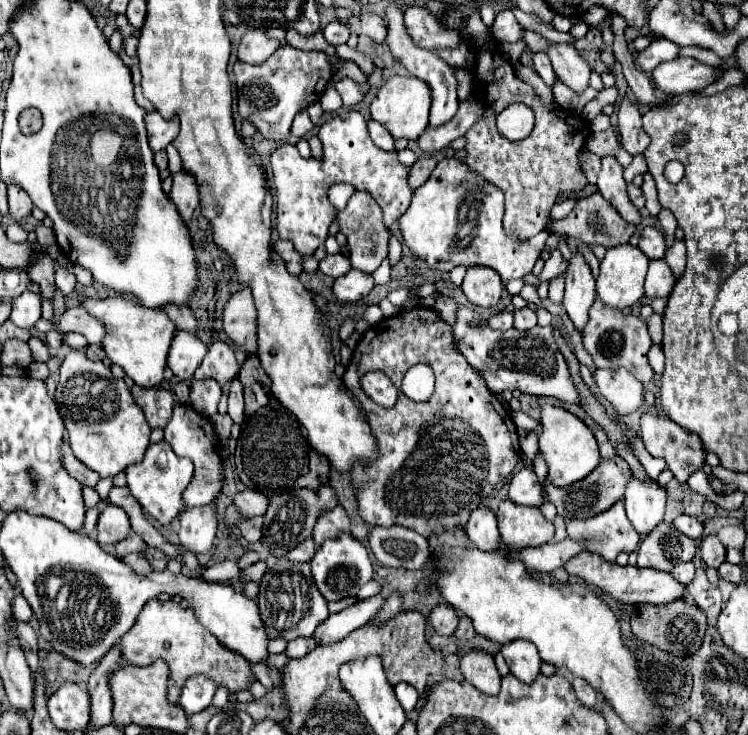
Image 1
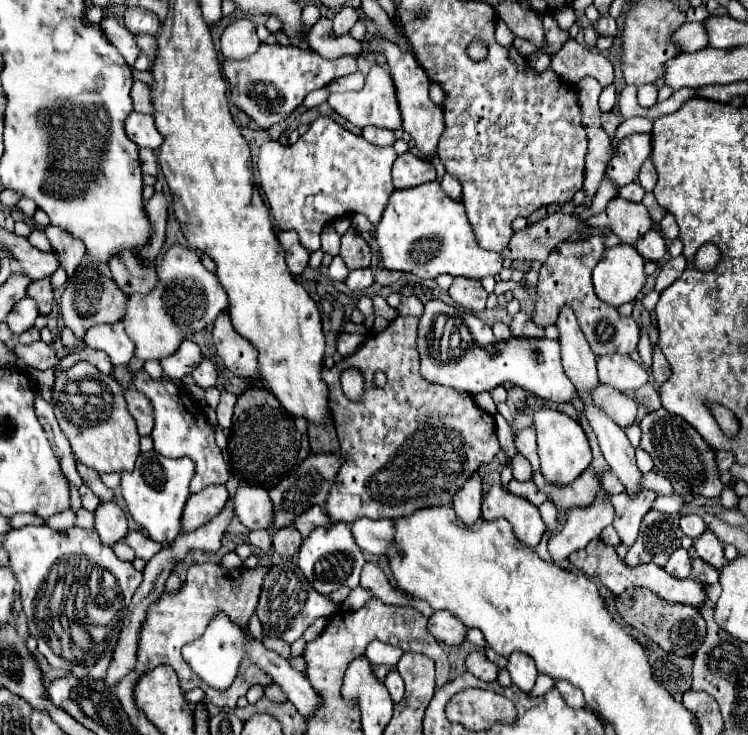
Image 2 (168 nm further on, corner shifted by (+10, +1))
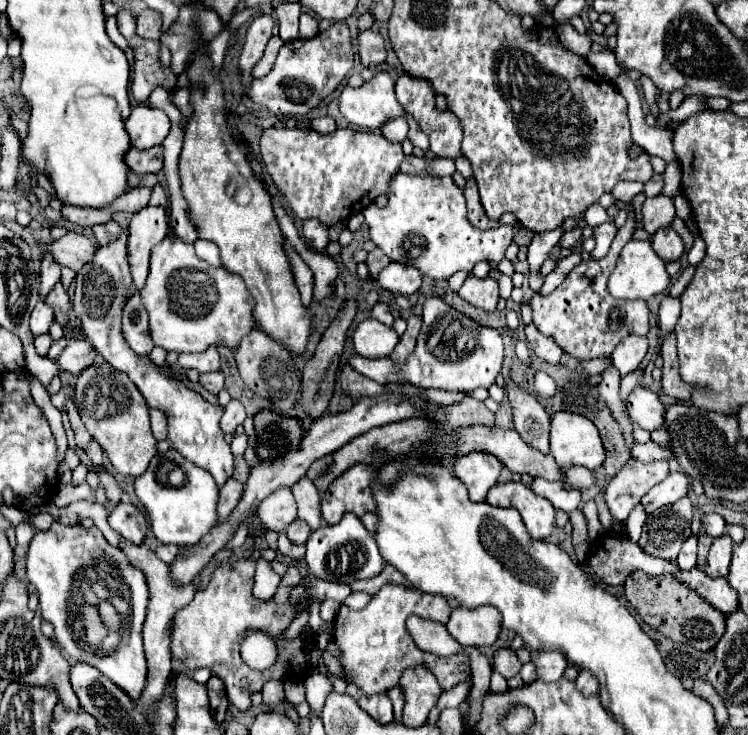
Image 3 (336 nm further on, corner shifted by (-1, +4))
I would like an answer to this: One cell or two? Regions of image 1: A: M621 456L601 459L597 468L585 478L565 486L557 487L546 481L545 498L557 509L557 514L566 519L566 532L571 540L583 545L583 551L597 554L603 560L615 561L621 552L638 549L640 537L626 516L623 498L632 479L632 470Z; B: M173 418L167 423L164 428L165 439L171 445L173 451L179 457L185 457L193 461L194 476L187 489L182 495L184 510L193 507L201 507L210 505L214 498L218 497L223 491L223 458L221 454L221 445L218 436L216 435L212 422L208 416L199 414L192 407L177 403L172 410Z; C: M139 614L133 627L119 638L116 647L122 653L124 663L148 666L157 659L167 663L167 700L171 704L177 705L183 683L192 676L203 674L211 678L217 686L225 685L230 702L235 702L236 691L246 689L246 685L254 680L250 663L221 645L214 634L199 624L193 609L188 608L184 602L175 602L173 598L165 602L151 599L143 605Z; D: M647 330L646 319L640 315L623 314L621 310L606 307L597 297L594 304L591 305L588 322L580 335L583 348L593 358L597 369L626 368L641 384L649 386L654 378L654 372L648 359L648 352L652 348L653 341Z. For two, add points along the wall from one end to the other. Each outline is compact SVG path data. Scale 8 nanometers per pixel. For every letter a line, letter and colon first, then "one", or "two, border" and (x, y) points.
A: two, border (622, 501), (616, 501), (607, 509), (590, 517), (566, 521)
B: one
C: one
D: one

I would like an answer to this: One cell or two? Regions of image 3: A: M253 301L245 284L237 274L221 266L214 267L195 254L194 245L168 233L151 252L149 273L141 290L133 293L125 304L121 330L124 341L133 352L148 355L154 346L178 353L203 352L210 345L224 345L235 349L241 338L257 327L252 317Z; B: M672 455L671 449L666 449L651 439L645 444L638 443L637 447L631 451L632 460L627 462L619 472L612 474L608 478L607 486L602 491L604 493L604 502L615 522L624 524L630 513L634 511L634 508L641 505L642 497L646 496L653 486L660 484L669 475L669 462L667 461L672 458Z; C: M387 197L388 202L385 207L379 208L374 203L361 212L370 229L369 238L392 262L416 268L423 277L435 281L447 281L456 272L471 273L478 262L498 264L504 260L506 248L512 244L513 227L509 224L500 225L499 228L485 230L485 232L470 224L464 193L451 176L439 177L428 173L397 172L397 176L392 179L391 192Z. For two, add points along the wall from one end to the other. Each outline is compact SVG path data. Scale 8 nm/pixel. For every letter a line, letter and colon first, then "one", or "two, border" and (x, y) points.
A: two, border (138, 292), (140, 302), (147, 314), (148, 330), (155, 345)
B: two, border (632, 459), (635, 458), (644, 463), (661, 459), (667, 460)
C: one

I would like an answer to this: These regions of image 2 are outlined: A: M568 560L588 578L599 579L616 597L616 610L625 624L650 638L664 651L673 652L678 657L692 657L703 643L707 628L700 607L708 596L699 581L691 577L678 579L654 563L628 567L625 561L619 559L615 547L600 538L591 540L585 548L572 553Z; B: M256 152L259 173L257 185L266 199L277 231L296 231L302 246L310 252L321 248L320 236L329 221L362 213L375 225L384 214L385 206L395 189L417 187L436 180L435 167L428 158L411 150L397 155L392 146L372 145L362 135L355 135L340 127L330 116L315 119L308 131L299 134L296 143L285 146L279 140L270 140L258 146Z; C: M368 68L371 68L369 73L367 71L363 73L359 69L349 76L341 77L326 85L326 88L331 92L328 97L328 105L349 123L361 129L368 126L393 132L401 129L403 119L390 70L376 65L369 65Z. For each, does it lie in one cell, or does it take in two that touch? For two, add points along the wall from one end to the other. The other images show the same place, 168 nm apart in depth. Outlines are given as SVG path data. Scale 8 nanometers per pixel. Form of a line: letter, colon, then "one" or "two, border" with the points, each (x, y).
A: two, border (615, 596), (632, 586), (648, 587), (665, 600), (690, 604), (699, 608)
B: two, border (398, 155), (391, 168), (391, 182), (395, 188)
C: two, border (365, 73), (362, 86), (358, 90), (333, 92), (331, 94)

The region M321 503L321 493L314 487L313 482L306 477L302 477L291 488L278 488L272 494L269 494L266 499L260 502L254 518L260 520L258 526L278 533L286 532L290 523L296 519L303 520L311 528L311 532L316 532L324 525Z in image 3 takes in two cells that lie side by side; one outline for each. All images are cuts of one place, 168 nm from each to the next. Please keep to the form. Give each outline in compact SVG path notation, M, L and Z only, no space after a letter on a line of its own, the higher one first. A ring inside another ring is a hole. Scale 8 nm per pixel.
M306 477L298 480L291 489L297 502L297 519L307 523L311 532L316 532L324 525L321 511L321 493L314 487L313 482Z
M278 488L269 494L260 502L254 518L260 520L258 526L265 530L286 532L290 523L297 519L297 502L292 489Z

